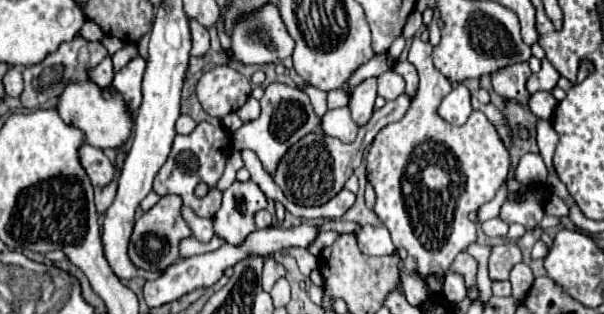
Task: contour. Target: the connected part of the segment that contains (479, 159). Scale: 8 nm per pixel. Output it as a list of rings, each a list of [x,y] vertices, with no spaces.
[[[413,38],[411,50],[409,50],[409,62],[411,62],[411,64],[417,68],[417,72],[419,72],[419,90],[417,90],[417,96],[415,96],[413,102],[411,102],[409,112],[407,112],[399,122],[387,124],[387,128],[383,128],[383,130],[375,136],[375,140],[373,140],[371,148],[369,148],[369,154],[367,154],[367,172],[369,172],[367,178],[369,178],[369,182],[371,182],[373,190],[375,190],[375,196],[377,196],[375,206],[373,206],[373,212],[377,214],[377,218],[379,218],[379,220],[387,226],[387,230],[391,232],[393,244],[395,244],[395,246],[403,246],[403,248],[409,252],[409,256],[413,256],[413,258],[417,260],[417,272],[419,272],[419,274],[431,274],[431,272],[445,274],[447,268],[451,266],[451,260],[453,260],[459,252],[463,252],[471,242],[477,240],[477,224],[471,222],[471,220],[467,218],[467,214],[469,214],[471,210],[477,210],[481,204],[485,204],[485,202],[489,202],[489,200],[495,198],[497,190],[503,186],[503,182],[505,182],[505,178],[507,178],[507,172],[509,172],[509,152],[507,152],[507,148],[503,146],[503,142],[501,142],[497,130],[493,128],[493,124],[487,120],[487,116],[485,116],[483,112],[473,110],[473,116],[471,116],[469,122],[463,124],[463,126],[451,126],[451,124],[447,124],[445,120],[441,120],[441,118],[437,116],[437,108],[443,98],[451,92],[452,86],[448,79],[433,66],[433,56],[431,56],[431,54],[433,54],[433,46],[431,46],[429,42],[421,42],[419,38]]]

